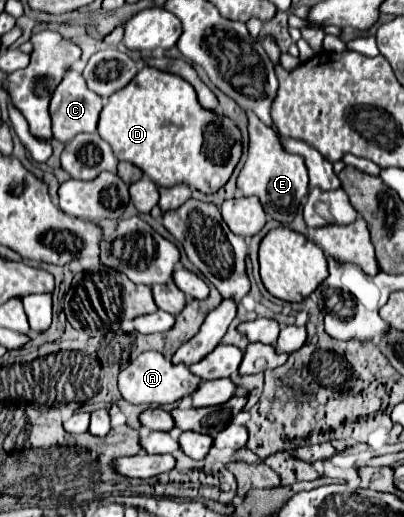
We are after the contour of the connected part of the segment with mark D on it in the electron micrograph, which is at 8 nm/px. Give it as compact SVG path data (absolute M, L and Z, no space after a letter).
M144 67L122 91L114 93L108 99L100 115L98 133L114 149L120 161L128 161L140 167L144 175L148 175L158 187L174 187L180 183L188 183L188 187L210 195L226 185L226 181L230 179L236 167L236 163L230 161L230 151L236 139L234 135L226 137L224 125L222 129L212 129L218 125L220 125L220 117L198 103L198 97L190 83L186 83L178 75L164 73L154 67Z

